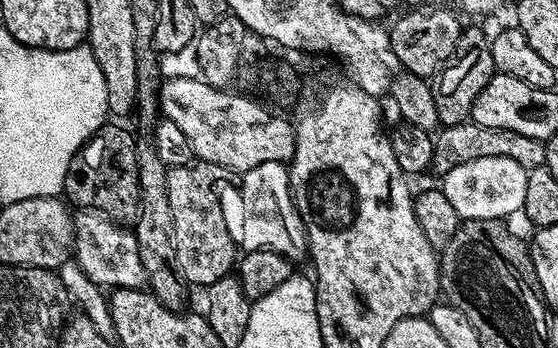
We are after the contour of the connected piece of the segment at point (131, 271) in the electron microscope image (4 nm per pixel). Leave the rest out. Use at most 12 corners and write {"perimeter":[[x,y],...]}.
{"perimeter":[[107,215],[74,223],[74,262],[101,289],[143,288],[135,234]]}

